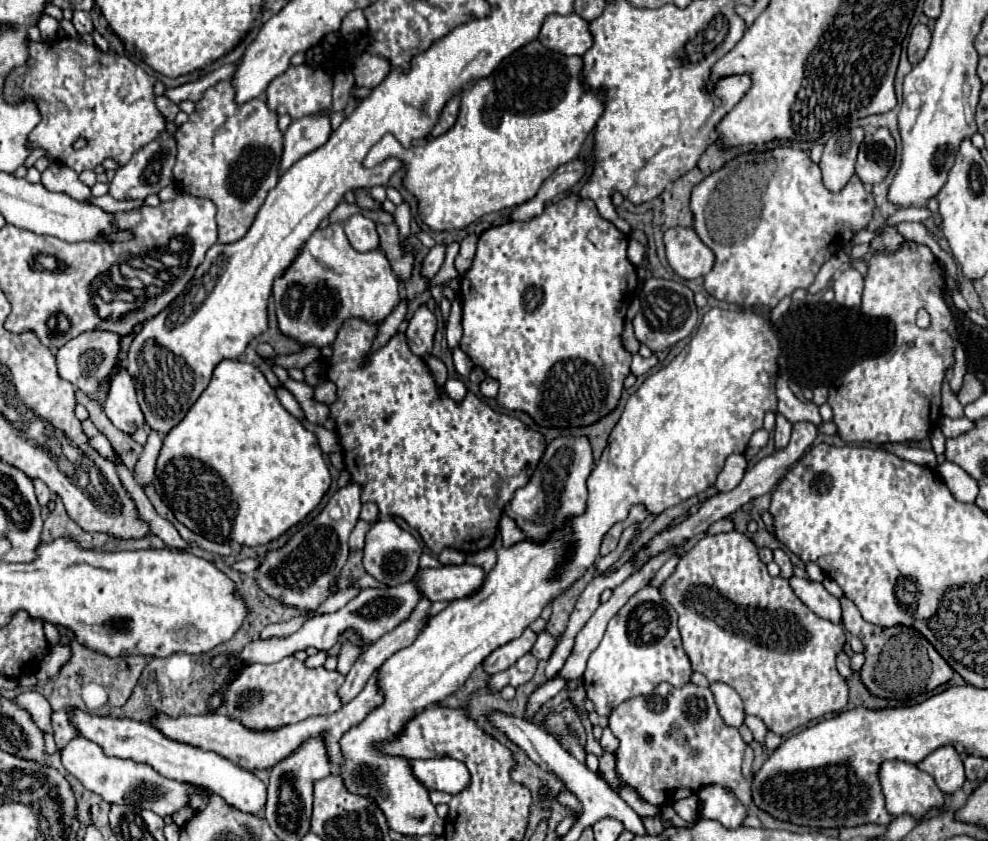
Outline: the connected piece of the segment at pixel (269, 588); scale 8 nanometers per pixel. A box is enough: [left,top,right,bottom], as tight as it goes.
[257,483,361,611]

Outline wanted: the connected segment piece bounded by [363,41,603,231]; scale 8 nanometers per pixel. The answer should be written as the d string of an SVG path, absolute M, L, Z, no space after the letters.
M531 41L531 43L527 43L525 47L517 49L513 55L509 55L507 59L503 59L503 61L499 63L499 67L497 67L491 75L487 75L487 77L483 77L483 79L471 83L469 87L465 87L465 89L461 91L459 117L457 117L455 125L453 125L447 133L443 133L443 135L439 135L439 137L433 137L431 141L427 141L427 143L421 145L421 147L417 145L417 147L409 147L409 149L405 149L393 135L385 135L377 145L371 147L371 151L369 151L367 157L363 159L363 167L375 167L375 165L383 163L385 159L397 157L397 159L403 163L403 169L405 169L403 185L405 185L405 189L407 189L411 195L415 195L415 199L417 199L417 211L419 211L421 221L423 221L429 229L433 229L433 231L465 229L465 227L469 227L471 223L479 221L483 215L489 215L489 213L501 211L501 209L511 209L511 207L517 207L517 205L521 205L521 203L533 199L533 197L537 195L539 187L543 185L543 181L545 181L559 165L569 163L569 161L573 161L573 159L579 155L583 141L585 141L587 135L593 131L593 127L595 127L595 123L597 123L597 119L599 119L601 113L603 113L603 93L601 93L601 91L591 91L591 89L583 83L583 61L581 61L581 57L565 57L565 55L559 55L557 51L547 51L547 47L543 47L539 41Z

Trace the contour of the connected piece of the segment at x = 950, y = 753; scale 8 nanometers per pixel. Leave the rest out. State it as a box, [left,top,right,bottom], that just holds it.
[917,747,965,793]

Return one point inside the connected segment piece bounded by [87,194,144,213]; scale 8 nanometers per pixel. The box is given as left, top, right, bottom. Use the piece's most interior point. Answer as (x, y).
(106, 202)

